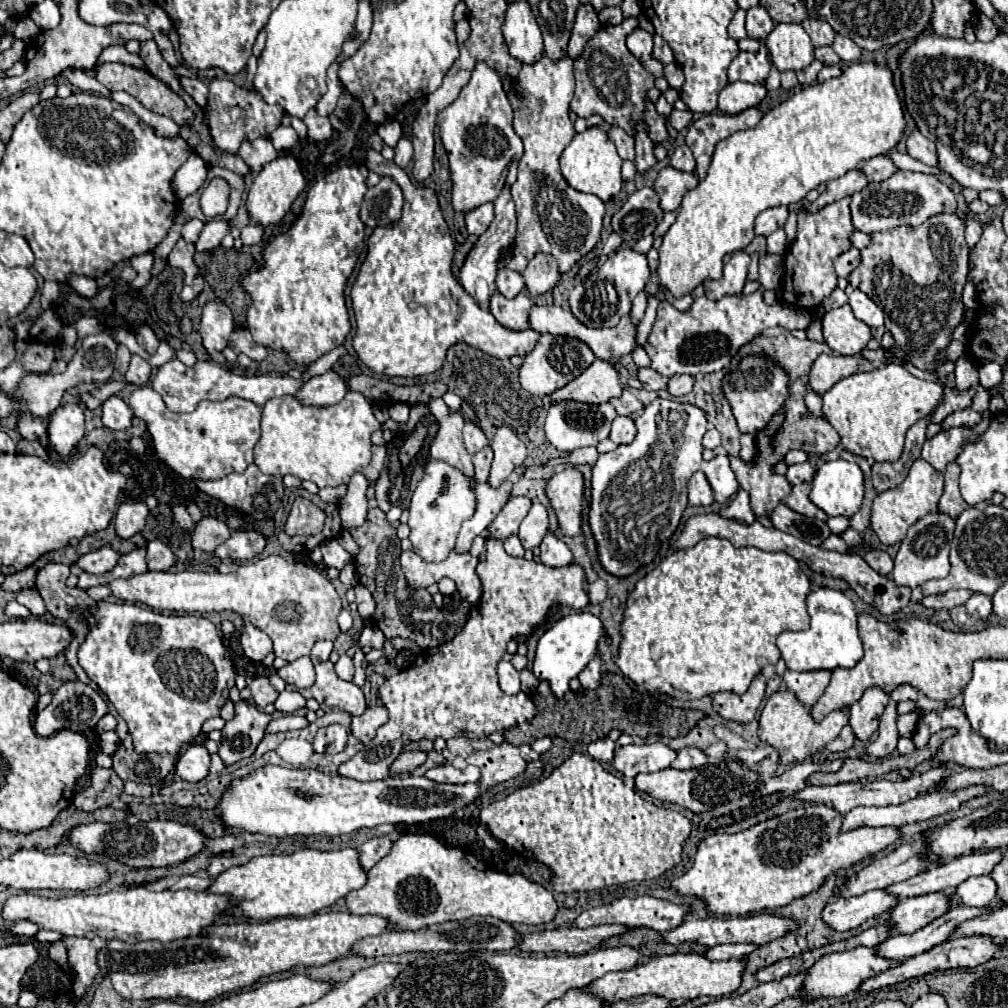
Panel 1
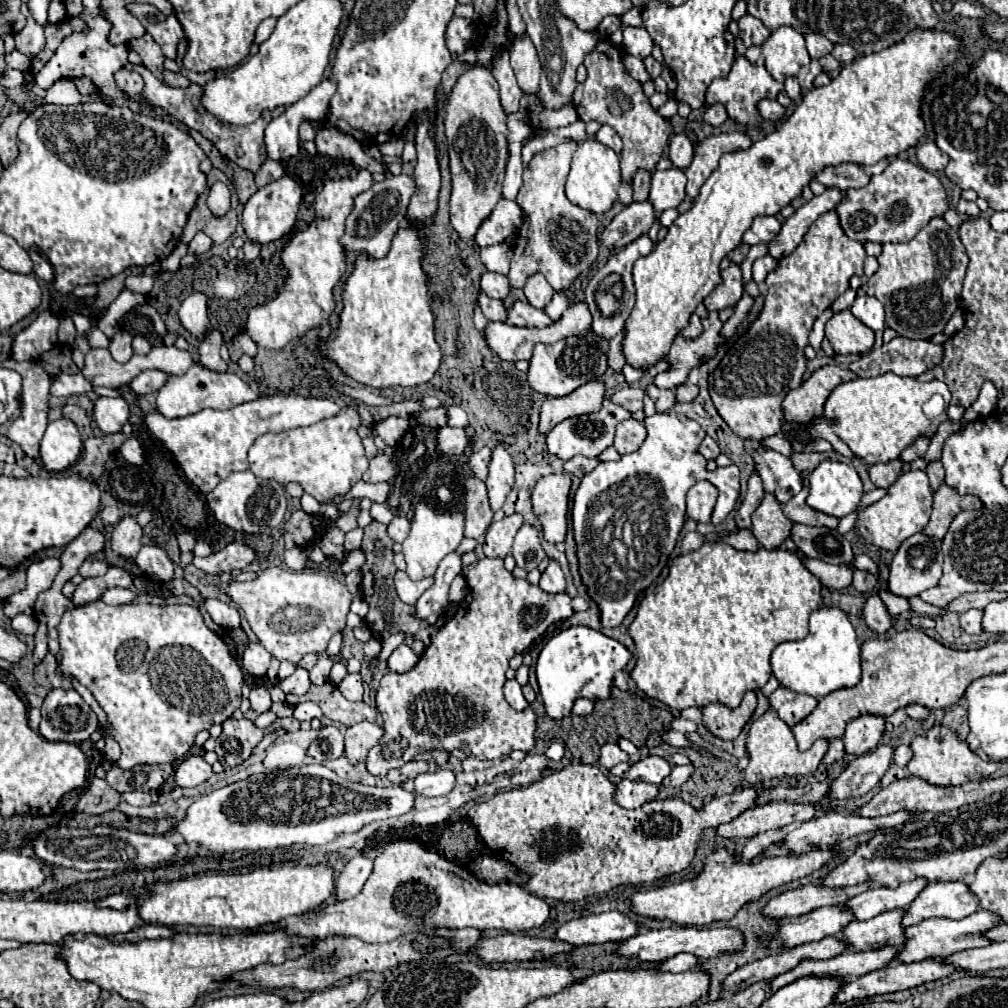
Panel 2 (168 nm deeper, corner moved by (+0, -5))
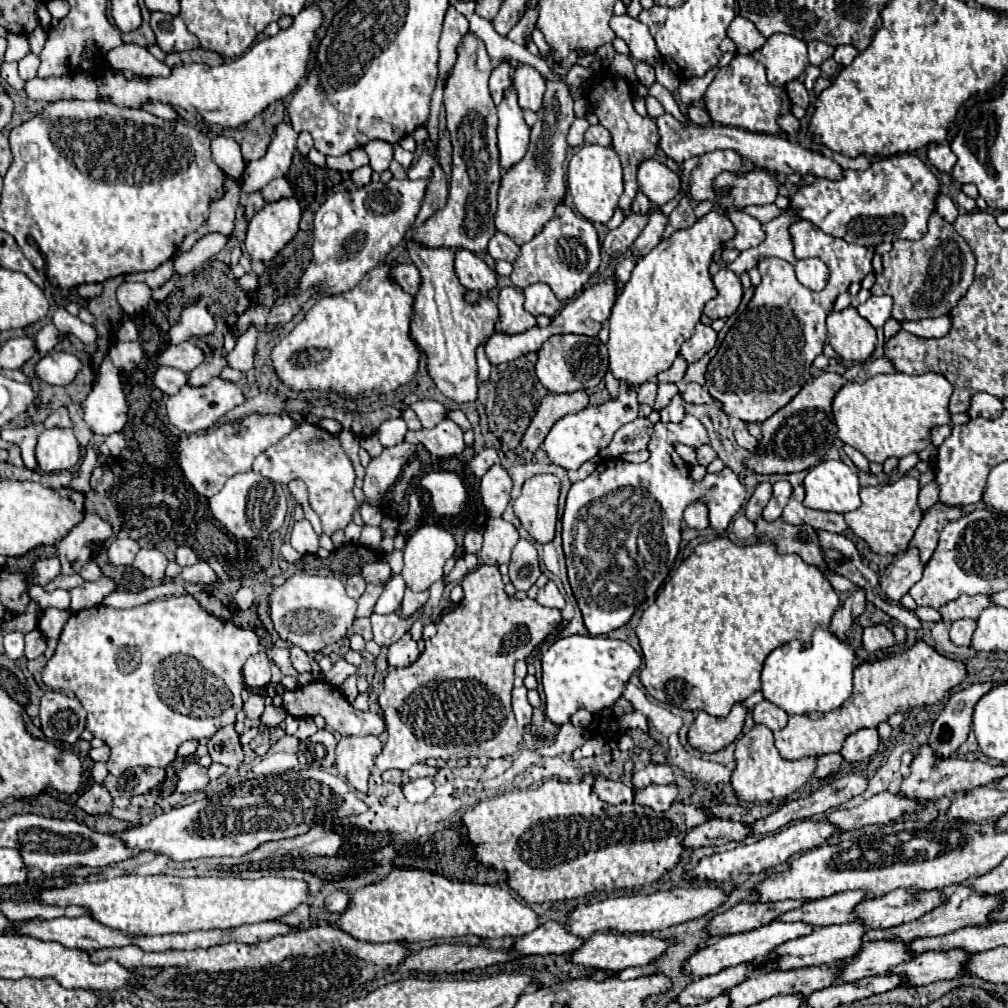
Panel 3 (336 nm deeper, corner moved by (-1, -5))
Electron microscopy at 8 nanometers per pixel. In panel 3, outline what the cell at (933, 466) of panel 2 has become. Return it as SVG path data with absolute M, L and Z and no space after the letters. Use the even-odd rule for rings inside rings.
M929 483L919 491L919 509L925 513L927 509L931 509L935 503L939 501L939 493L937 493L937 485Z

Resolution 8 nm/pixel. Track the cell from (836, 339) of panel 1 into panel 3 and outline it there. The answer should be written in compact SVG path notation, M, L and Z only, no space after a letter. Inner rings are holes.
M855 307L833 311L827 317L829 345L835 353L847 361L867 361L877 345L877 333L867 319L863 319Z

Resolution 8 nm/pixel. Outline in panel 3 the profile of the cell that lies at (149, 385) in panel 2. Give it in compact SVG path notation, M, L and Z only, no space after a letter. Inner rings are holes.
M159 367L155 377L153 377L153 383L167 395L175 395L185 383L187 383L187 375L175 367Z

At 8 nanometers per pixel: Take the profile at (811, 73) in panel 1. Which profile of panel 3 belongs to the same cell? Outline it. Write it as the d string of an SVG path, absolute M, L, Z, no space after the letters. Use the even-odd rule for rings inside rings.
M808 65L807 69L805 69L805 73L799 77L799 81L803 81L803 85L811 91L814 88L815 81L817 81L817 77L821 75L821 69L819 67L813 67L813 65Z

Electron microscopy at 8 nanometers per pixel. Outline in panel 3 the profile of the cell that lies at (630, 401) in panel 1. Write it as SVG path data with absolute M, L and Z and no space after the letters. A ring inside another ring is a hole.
M649 381L649 383L643 383L637 391L639 395L639 403L647 403L647 405L653 405L655 401L655 395L657 395L657 383L655 381Z

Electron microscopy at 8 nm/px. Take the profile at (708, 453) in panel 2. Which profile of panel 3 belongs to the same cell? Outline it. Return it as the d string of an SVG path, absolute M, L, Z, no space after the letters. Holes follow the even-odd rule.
M701 445L701 447L697 447L697 463L699 463L699 465L707 467L715 457L717 457L717 455L715 455L715 451L713 451L711 445Z

